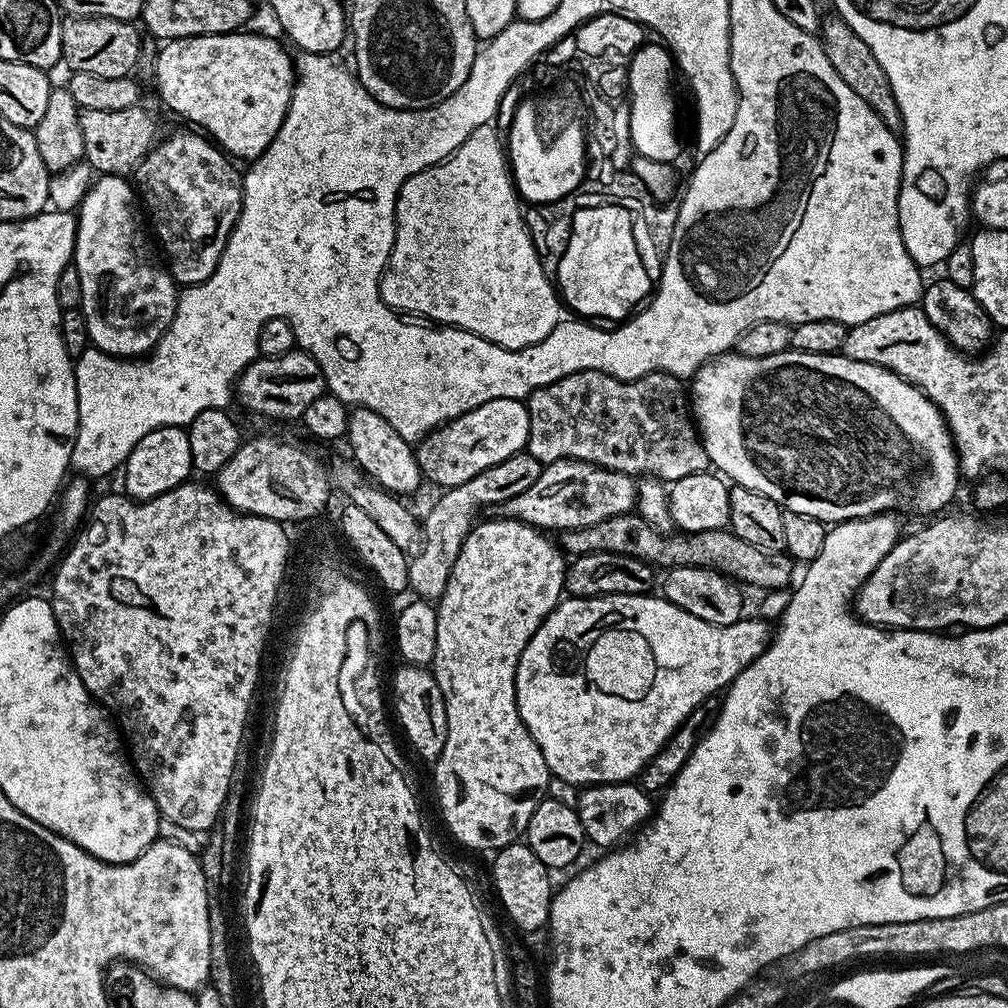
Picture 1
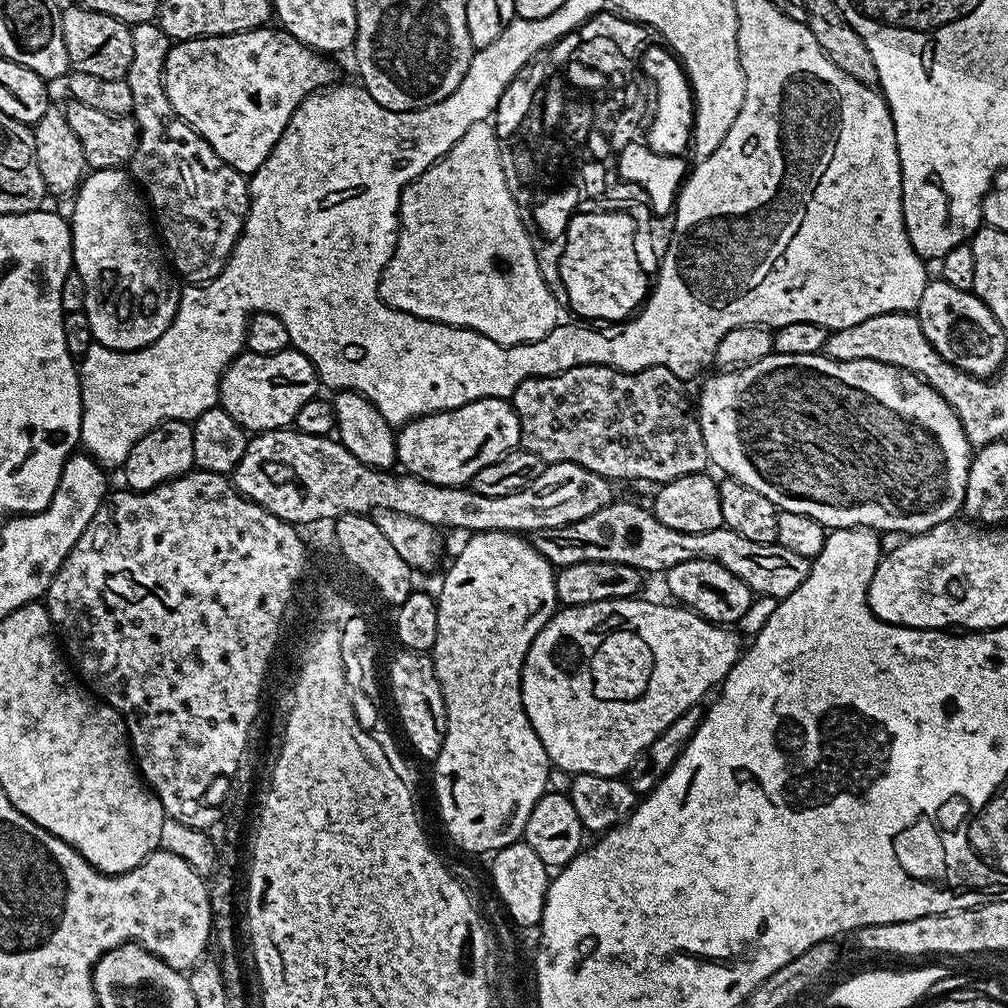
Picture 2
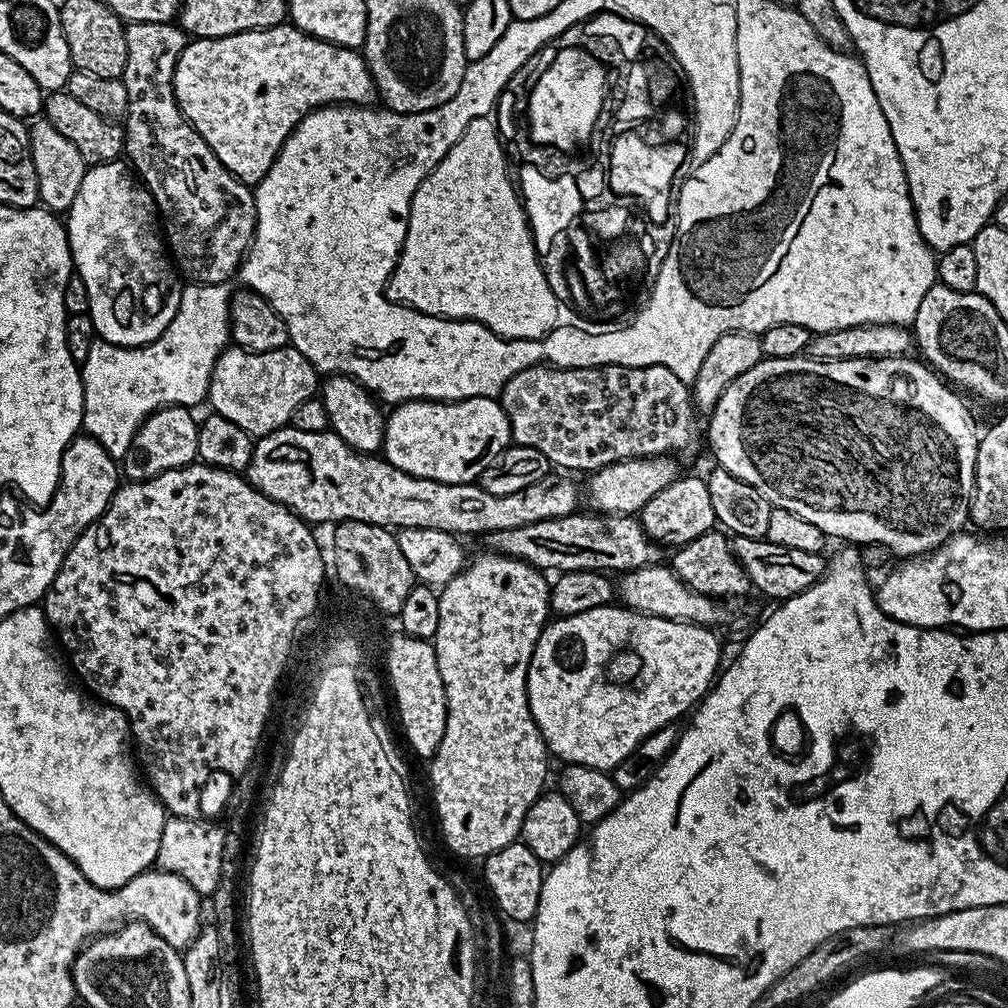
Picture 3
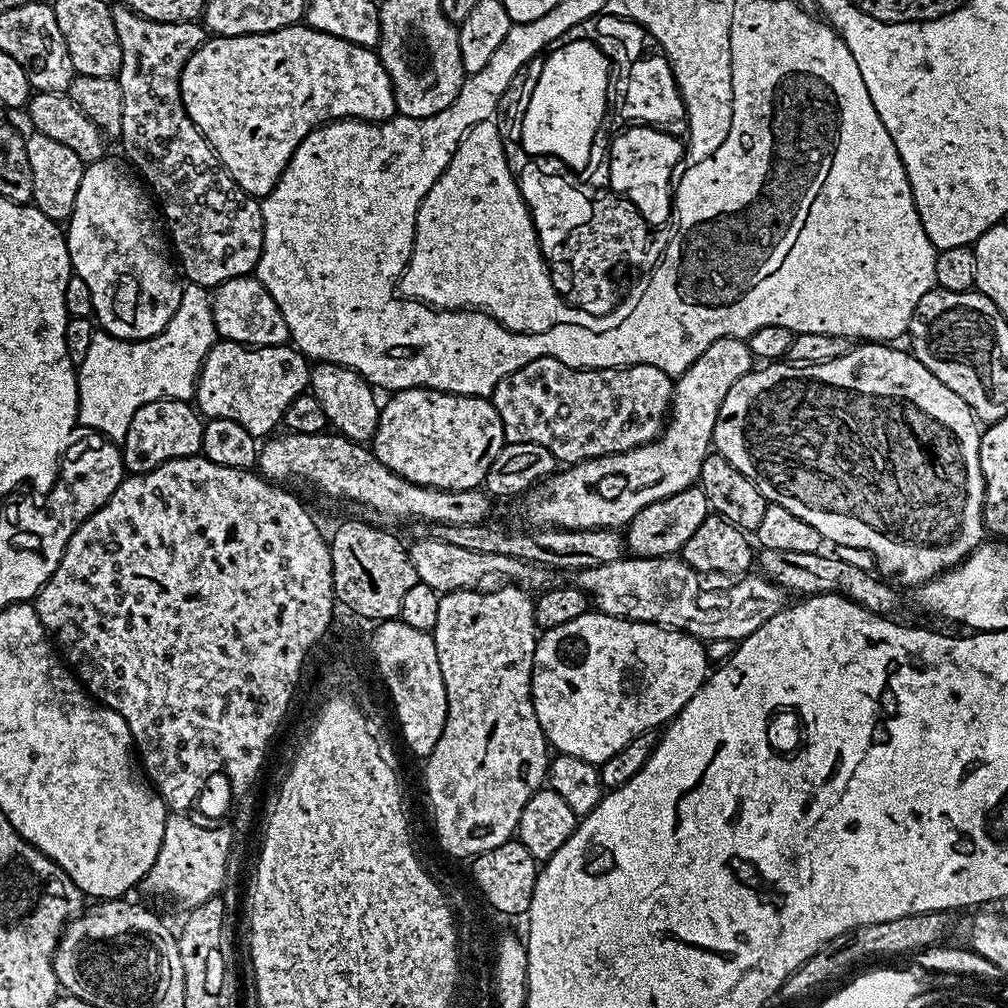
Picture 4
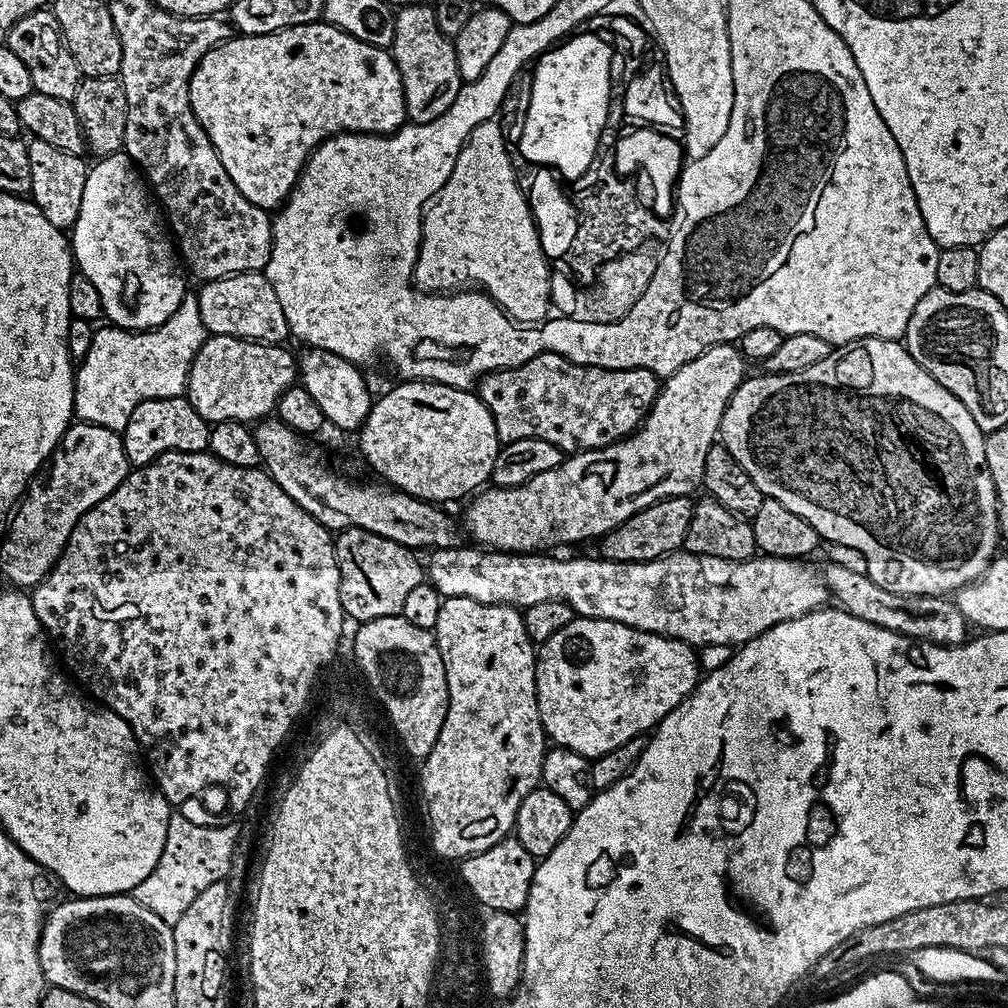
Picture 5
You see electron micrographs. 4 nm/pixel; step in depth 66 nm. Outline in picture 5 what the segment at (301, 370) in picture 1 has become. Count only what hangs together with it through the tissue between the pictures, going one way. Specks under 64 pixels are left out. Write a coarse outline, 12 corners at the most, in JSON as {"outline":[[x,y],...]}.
{"outline":[[209,335],[186,398],[209,425],[271,417],[298,380],[279,344]]}

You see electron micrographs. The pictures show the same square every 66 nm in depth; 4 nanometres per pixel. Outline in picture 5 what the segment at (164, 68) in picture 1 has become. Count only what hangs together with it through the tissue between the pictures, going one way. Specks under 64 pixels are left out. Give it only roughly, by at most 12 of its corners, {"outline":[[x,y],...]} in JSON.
{"outline":[[327,22],[211,48],[190,106],[255,208],[341,132],[406,122],[387,48]]}

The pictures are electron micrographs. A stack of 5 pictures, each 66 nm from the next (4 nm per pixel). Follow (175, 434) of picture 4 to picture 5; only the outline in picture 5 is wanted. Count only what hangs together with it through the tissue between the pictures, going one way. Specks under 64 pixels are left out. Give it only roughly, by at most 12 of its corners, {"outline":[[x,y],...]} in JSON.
{"outline":[[184,396],[134,406],[122,439],[129,465],[202,452],[208,421]]}

